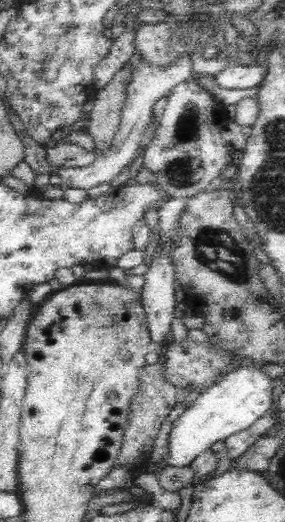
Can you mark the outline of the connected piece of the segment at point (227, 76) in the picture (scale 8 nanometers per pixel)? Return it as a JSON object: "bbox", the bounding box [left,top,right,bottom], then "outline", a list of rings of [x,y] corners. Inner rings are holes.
{"bbox":[214,63,267,91],"outline":[[[257,63],[252,66],[235,64],[220,71],[214,76],[214,81],[223,89],[248,89],[249,91],[251,87],[257,87],[262,83],[267,72]]]}

